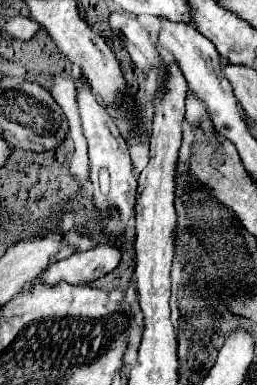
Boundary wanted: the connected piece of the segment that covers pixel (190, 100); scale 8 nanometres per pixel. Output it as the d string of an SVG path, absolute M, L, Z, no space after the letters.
M187 92L187 112L185 112L185 120L191 122L191 124L197 124L201 116L207 116L207 110L205 110L205 104L201 100L197 100L191 92Z

